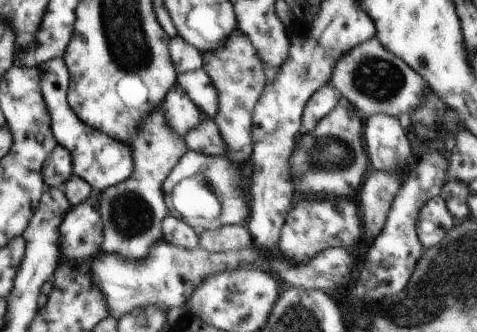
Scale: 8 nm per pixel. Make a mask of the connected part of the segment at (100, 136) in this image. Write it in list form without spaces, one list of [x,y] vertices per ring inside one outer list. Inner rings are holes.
[[[57,57],[52,59],[47,66],[41,64],[37,69],[41,70],[42,95],[48,104],[52,116],[52,130],[59,144],[72,153],[72,165],[74,174],[85,179],[95,191],[102,190],[123,182],[133,174],[134,160],[131,149],[125,143],[108,137],[102,132],[96,131],[86,124],[84,120],[70,107],[68,101],[68,88],[70,85],[70,72],[65,59]]]

